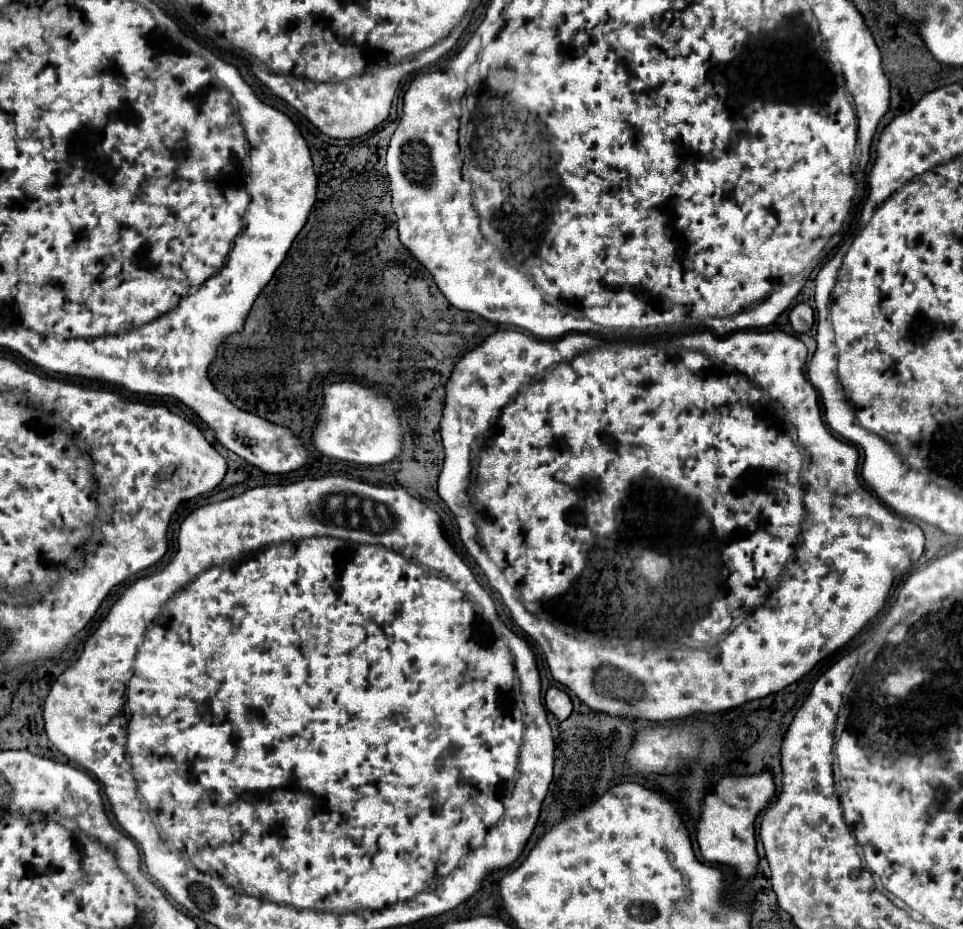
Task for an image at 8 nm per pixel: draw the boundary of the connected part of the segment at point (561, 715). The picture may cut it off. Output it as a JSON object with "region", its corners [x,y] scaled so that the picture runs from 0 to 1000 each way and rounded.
{"region":[[[572,738],[566,747],[566,758],[570,762],[570,766],[574,766],[578,771],[578,775],[587,775],[593,769],[593,751],[589,749],[587,743]]]}

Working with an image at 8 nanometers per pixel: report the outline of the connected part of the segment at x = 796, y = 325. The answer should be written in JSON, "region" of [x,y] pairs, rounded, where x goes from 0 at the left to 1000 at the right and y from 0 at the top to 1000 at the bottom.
{"region":[[[832,325],[828,329],[823,329],[821,338],[819,338],[821,351],[826,357],[838,357],[844,351],[844,334],[840,327]]]}

